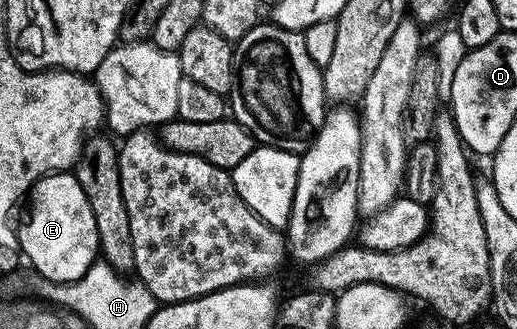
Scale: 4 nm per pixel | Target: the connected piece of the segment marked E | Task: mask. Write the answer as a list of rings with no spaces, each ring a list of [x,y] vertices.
[[[73,171],[50,172],[47,176],[40,177],[28,193],[30,200],[30,213],[22,225],[17,225],[18,247],[21,255],[35,268],[41,279],[51,280],[53,284],[71,284],[84,274],[99,259],[98,231],[96,230],[96,214],[92,214],[92,206],[88,206],[88,197],[84,189],[75,178]]]

